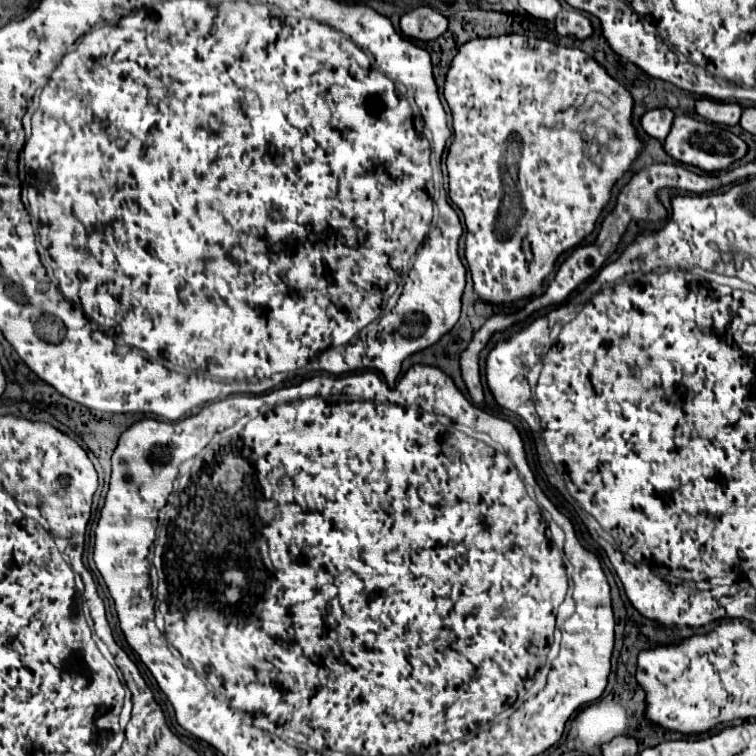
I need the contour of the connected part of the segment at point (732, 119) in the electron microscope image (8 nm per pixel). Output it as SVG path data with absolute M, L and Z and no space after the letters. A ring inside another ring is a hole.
M702 98L696 102L696 112L700 116L704 116L708 122L726 124L726 126L738 124L742 110L744 108L738 102L718 102L718 100L708 100L708 98Z

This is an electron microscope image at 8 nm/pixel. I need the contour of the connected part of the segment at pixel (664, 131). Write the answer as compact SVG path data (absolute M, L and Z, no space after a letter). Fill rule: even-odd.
M658 108L658 110L646 112L640 122L648 136L664 140L672 128L672 120L674 120L674 112L670 108Z

